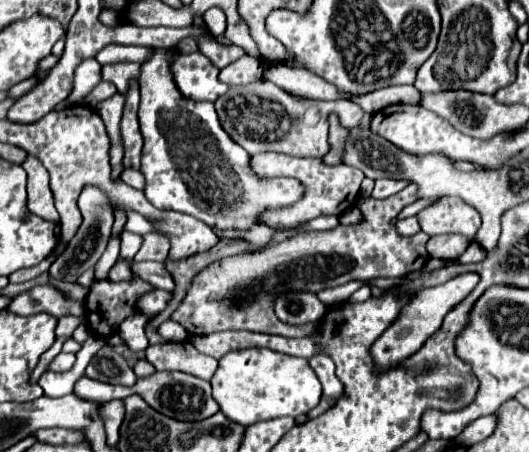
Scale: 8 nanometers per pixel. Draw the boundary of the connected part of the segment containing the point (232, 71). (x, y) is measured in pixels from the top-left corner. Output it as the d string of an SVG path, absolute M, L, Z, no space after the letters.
M242 56L230 66L220 70L220 82L226 82L228 86L234 84L250 84L262 78L262 64L256 58Z

